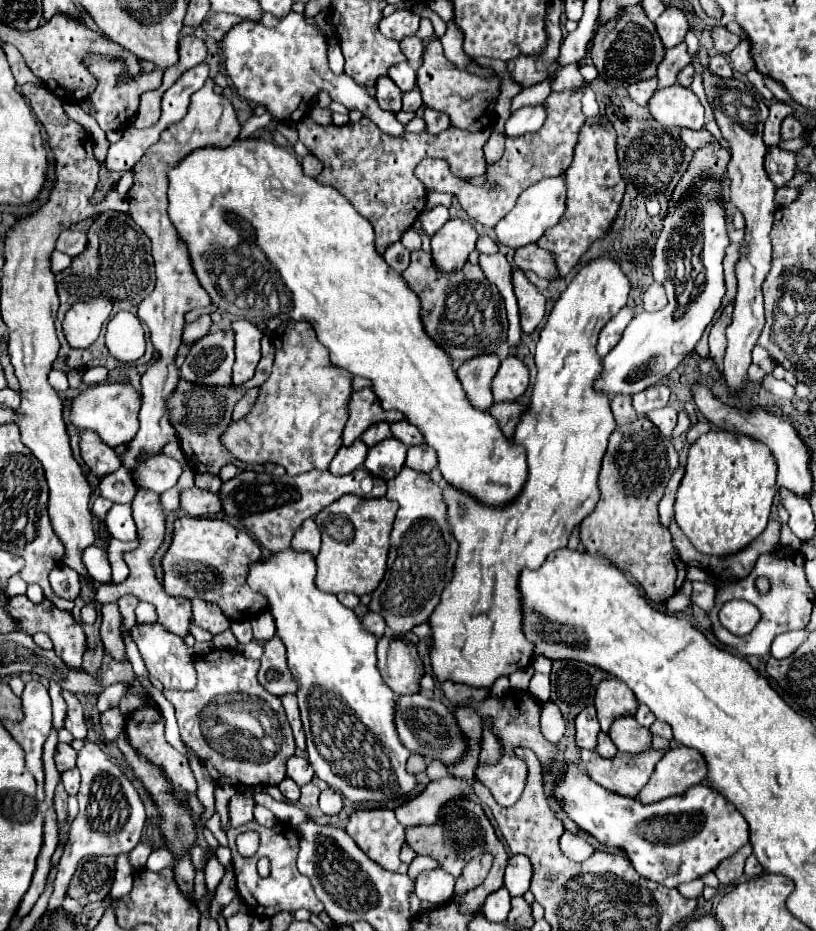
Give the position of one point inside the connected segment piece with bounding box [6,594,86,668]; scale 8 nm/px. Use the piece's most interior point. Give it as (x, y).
(69, 639)

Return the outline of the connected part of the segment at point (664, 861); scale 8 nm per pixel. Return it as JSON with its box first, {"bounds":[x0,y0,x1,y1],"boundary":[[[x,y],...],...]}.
{"bounds":[554,764,748,888],"boundary":[[[576,764],[558,770],[556,776],[554,796],[566,816],[600,844],[624,850],[640,876],[666,888],[676,888],[704,876],[748,842],[748,822],[744,816],[724,796],[704,784],[680,796],[642,804],[638,798],[624,798],[598,786]]]}

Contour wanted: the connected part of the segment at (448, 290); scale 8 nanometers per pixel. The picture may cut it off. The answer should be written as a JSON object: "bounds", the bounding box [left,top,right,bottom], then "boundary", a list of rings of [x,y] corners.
{"bounds":[402,252,506,360],"boundary":[[[412,252],[410,266],[402,272],[406,284],[420,298],[420,316],[424,324],[424,332],[450,354],[452,360],[468,360],[482,354],[494,354],[506,340],[506,310],[504,300],[494,284],[486,280],[480,266],[466,266],[460,272],[450,272],[440,276],[432,268],[430,254]]]}

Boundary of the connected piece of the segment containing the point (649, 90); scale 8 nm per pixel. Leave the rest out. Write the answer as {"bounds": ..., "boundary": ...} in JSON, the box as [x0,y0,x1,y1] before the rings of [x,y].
{"bounds":[628,78,658,106],"boundary":[[[650,78],[650,80],[644,80],[644,82],[636,82],[632,86],[628,86],[628,94],[630,98],[640,104],[640,106],[646,106],[648,104],[648,98],[654,94],[656,90],[656,84],[658,80],[656,78]]]}

